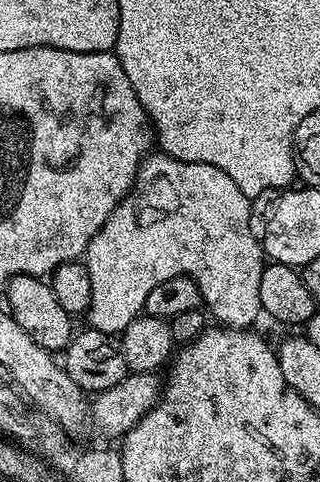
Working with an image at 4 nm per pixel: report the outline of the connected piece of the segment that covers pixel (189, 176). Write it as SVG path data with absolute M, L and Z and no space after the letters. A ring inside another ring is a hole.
M164 153L150 154L142 159L140 170L137 172L137 182L133 184L133 190L121 200L121 203L113 210L111 217L107 217L107 221L99 229L99 233L95 233L95 237L89 243L89 248L85 250L83 262L87 273L89 274L89 305L87 308L87 316L89 315L88 326L95 331L101 331L105 335L114 337L120 336L121 332L127 329L127 325L133 319L136 319L139 312L144 308L147 301L147 293L151 293L151 289L155 289L155 285L159 285L168 279L174 279L180 275L185 275L188 279L193 279L197 283L197 288L201 294L202 304L207 308L208 314L214 315L216 322L223 327L236 327L238 329L249 329L254 326L257 315L262 314L261 302L259 301L259 277L263 277L263 269L267 262L265 253L261 249L260 238L249 228L249 207L251 200L243 193L243 189L239 189L239 185L235 185L235 181L231 181L231 177L227 177L227 173L223 173L223 169L219 169L215 165L207 165L206 163L192 163L191 161L179 161L175 157Z

